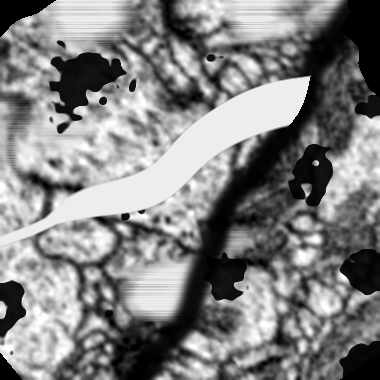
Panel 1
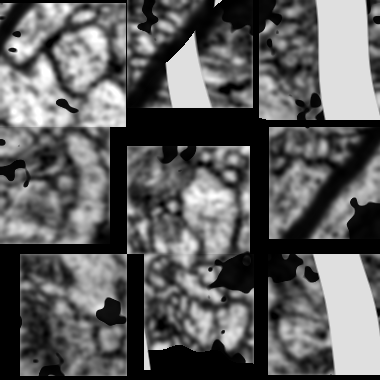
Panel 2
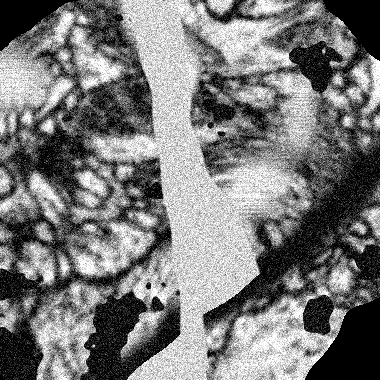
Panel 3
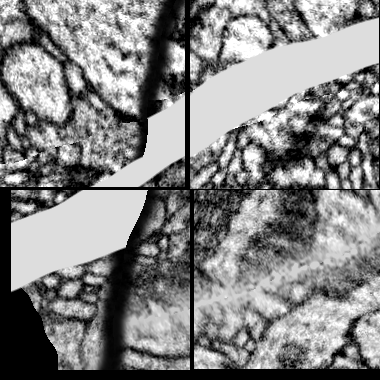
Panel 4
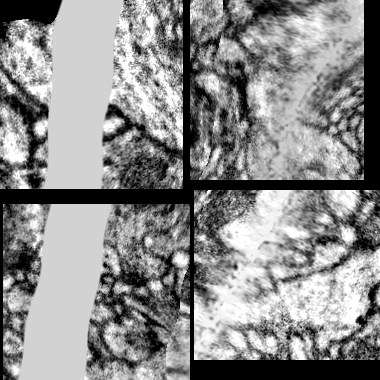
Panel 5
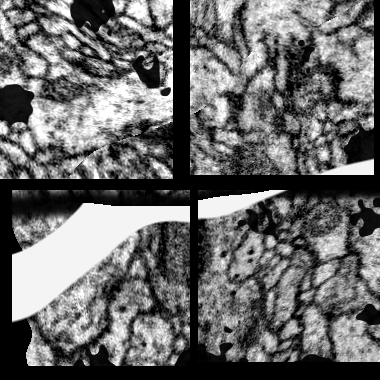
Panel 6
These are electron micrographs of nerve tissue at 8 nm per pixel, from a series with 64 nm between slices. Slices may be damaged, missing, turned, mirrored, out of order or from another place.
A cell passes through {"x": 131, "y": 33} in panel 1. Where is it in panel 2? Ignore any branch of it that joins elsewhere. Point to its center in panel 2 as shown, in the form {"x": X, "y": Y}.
{"x": 300, "y": 139}

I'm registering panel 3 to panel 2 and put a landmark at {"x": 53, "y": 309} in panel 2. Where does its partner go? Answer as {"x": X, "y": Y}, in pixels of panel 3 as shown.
{"x": 212, "y": 82}

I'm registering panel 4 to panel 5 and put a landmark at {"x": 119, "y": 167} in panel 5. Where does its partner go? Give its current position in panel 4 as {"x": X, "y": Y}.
{"x": 85, "y": 126}

